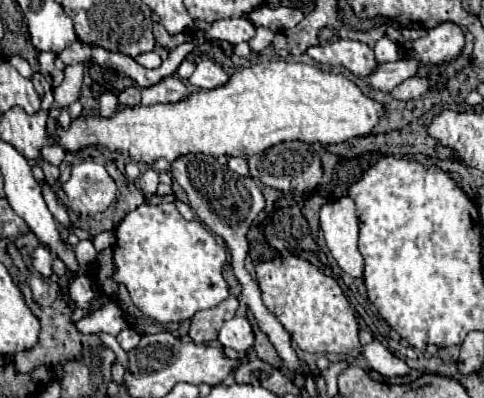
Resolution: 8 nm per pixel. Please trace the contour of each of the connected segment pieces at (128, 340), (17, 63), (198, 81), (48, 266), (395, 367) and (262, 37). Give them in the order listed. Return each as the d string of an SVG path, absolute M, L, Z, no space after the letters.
M126 328L126 330L122 330L122 332L116 336L116 340L118 340L118 344L128 352L128 350L132 350L132 348L140 342L140 334L138 334L136 330L132 330L132 328Z
M12 56L12 58L10 58L10 64L12 64L24 78L28 78L28 80L32 78L34 70L30 68L30 64L28 64L24 58L20 58L20 56Z
M202 60L194 74L188 78L188 82L194 86L194 88L200 88L200 90L214 90L214 88L220 88L222 84L226 84L226 80L230 80L230 76L222 70L220 64L216 64L214 60Z
M38 246L38 248L32 252L30 260L32 260L34 270L40 272L42 276L50 276L50 274L52 274L52 254L50 254L50 250L48 250L46 246Z
M372 340L370 344L364 344L362 346L362 356L364 356L366 364L372 370L380 372L382 376L404 376L410 370L404 360L400 360L398 356L394 356L378 340Z
M258 26L258 28L256 28L256 36L248 42L248 44L250 44L250 50L252 50L252 52L262 52L266 46L272 44L272 38L274 38L274 32L272 32L270 28Z

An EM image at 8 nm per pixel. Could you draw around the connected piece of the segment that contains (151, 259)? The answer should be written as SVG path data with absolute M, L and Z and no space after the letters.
M174 202L162 204L140 204L128 212L116 226L114 242L114 282L124 284L130 292L134 306L154 318L156 322L184 322L196 310L212 308L214 302L228 298L228 284L222 278L222 266L226 264L226 248L216 242L214 234L200 220L184 220Z

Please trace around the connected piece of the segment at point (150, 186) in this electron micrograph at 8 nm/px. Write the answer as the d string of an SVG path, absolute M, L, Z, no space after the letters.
M146 170L140 181L141 189L146 192L146 194L156 194L156 186L158 186L158 174L156 170Z

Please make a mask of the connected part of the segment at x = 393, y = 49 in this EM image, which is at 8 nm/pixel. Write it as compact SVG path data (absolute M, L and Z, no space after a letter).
M382 38L376 46L374 46L374 54L376 54L376 60L382 64L382 62L396 62L404 56L404 50L392 42L390 38Z

